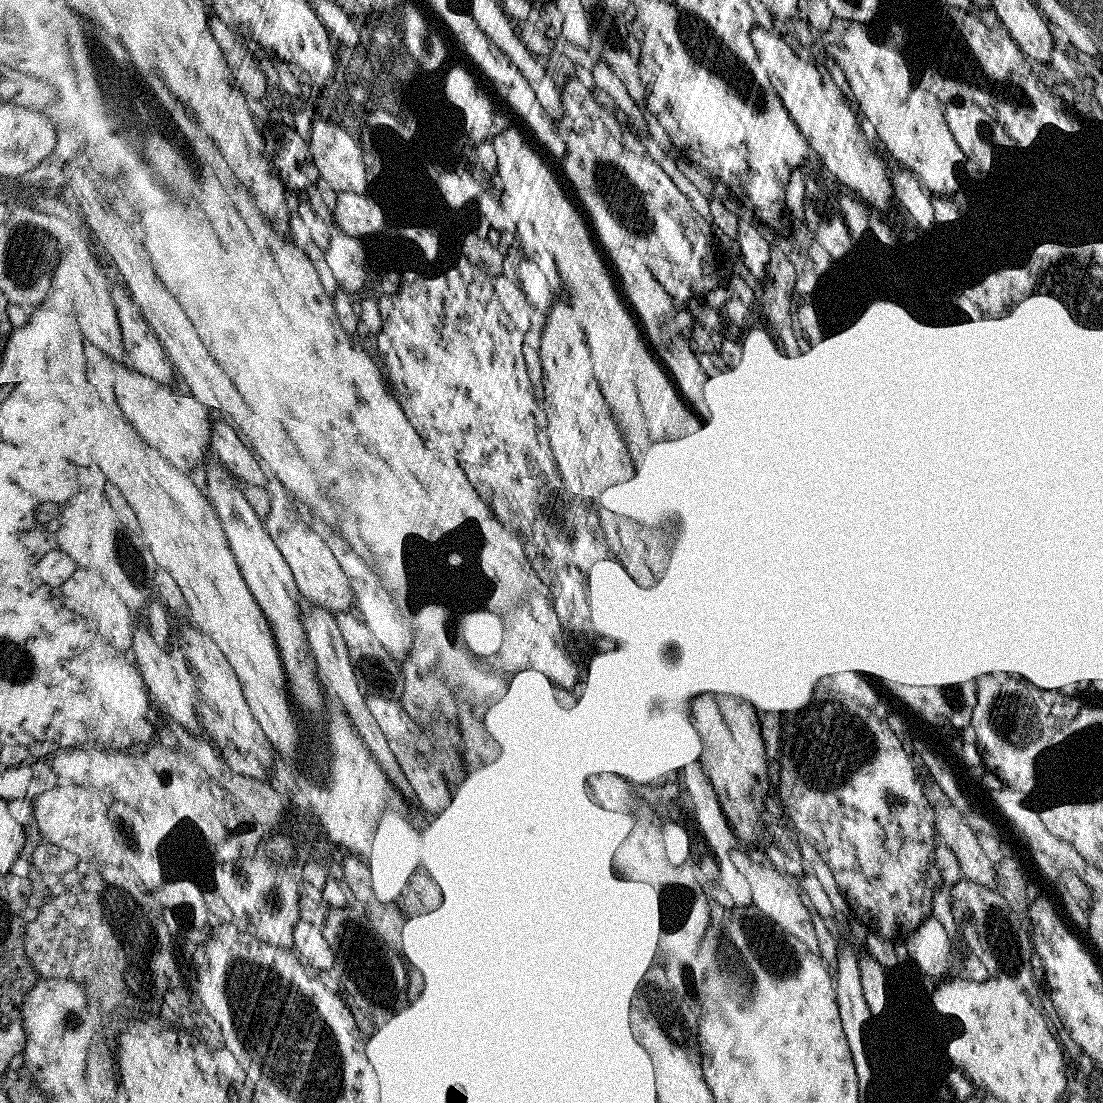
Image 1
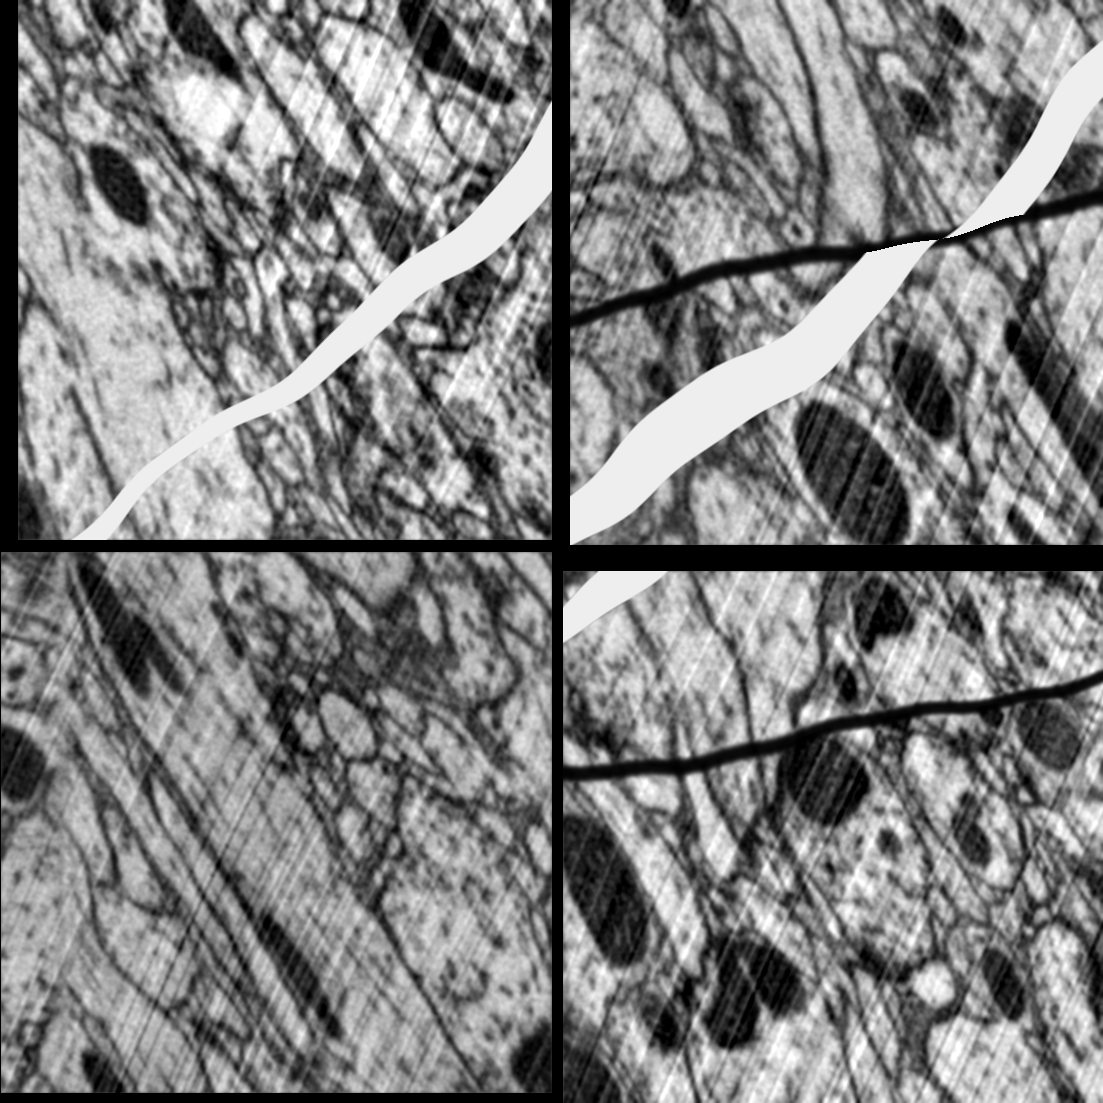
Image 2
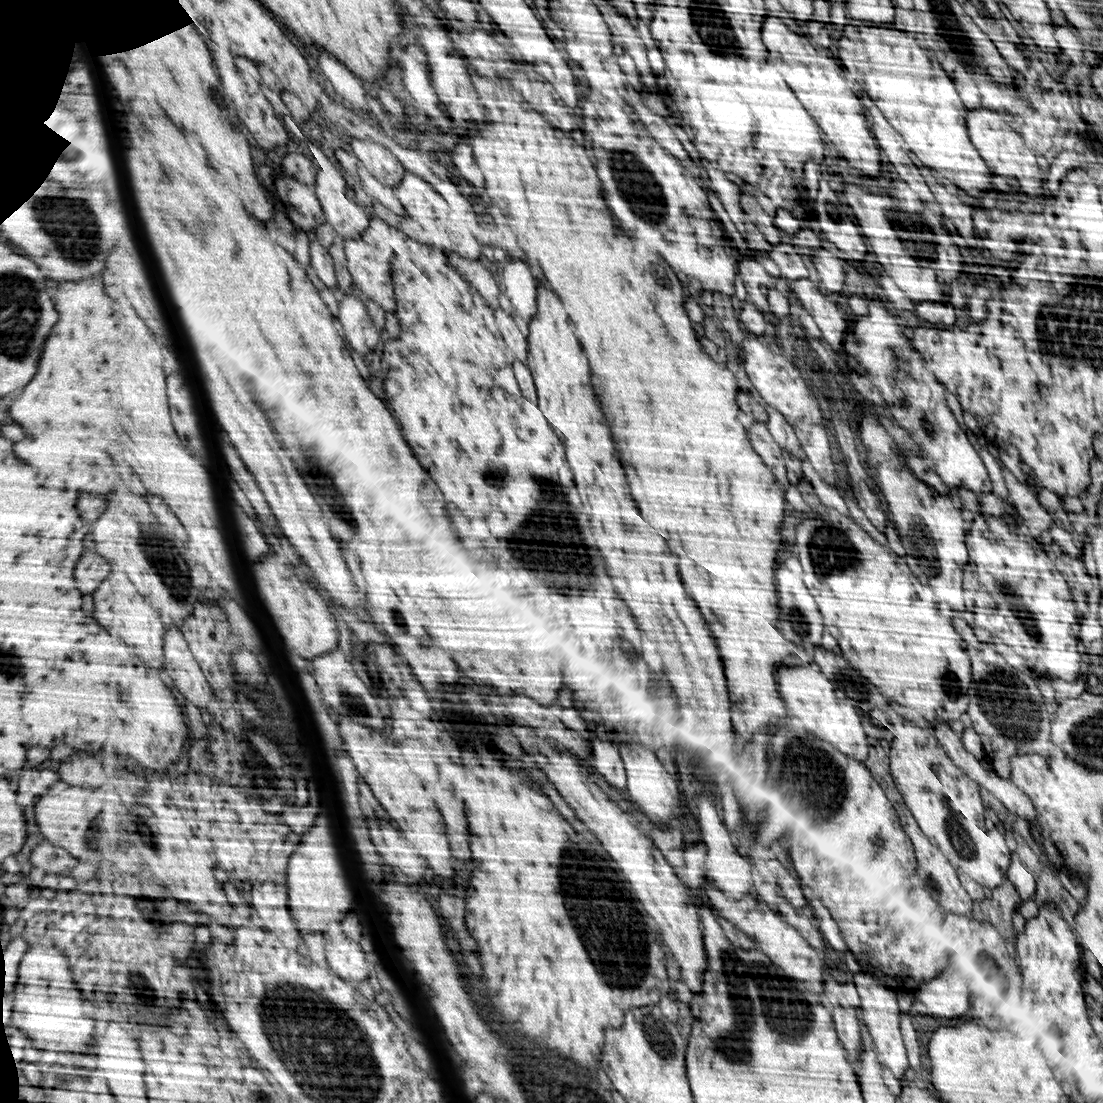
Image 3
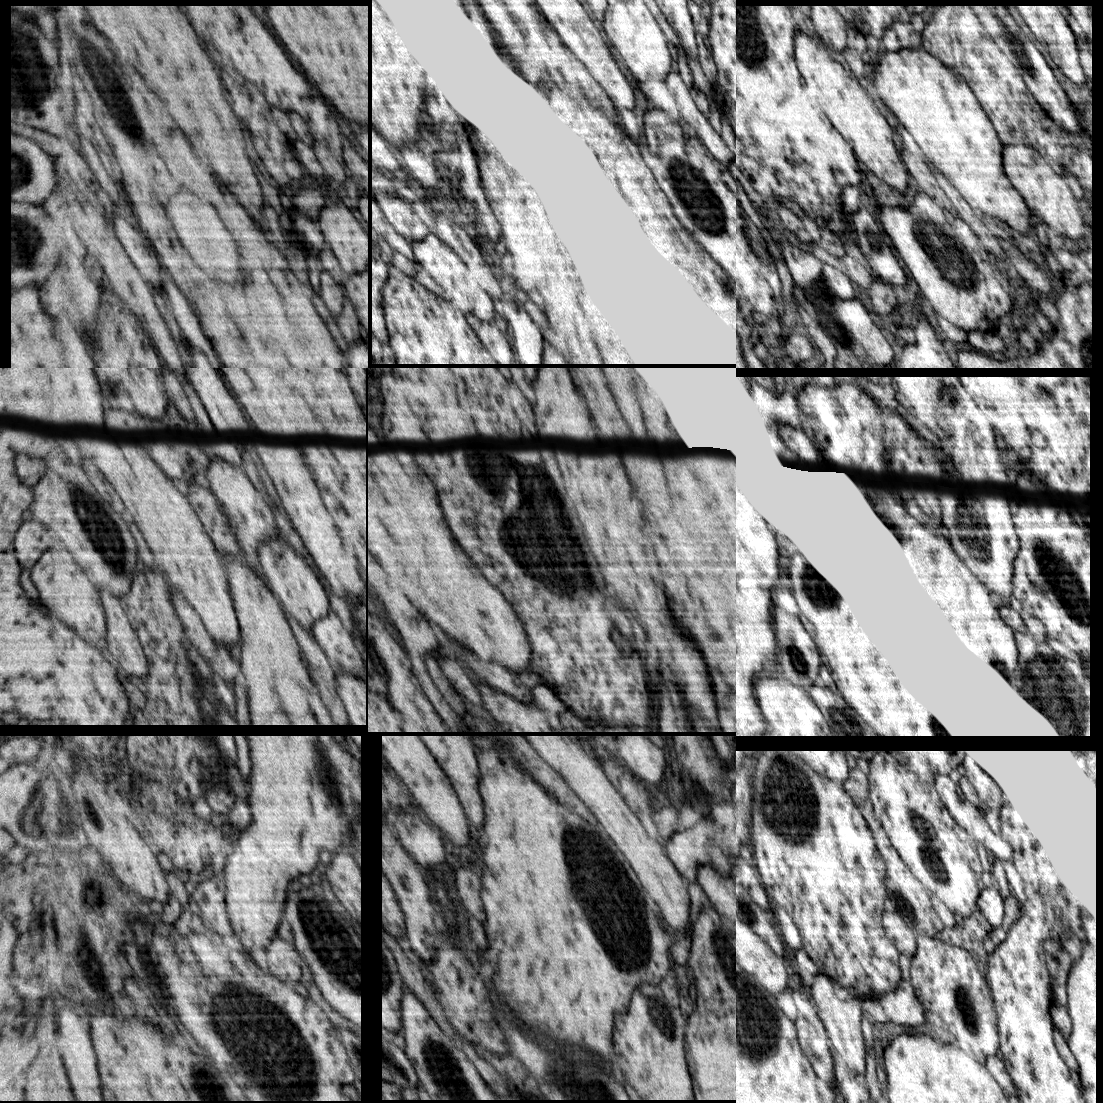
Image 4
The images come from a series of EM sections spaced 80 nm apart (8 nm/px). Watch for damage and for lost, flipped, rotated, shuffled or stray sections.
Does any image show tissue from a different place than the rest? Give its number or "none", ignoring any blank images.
none

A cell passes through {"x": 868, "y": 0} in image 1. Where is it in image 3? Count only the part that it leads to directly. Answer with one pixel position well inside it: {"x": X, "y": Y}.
{"x": 870, "y": 5}

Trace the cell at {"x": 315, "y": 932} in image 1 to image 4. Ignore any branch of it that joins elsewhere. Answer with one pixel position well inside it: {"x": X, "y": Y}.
{"x": 284, "y": 961}

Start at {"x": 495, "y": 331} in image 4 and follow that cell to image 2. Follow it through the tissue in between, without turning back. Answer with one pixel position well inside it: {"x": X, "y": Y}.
{"x": 496, "y": 824}

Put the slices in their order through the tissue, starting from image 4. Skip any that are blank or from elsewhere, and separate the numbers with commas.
4, 3, 2, 1

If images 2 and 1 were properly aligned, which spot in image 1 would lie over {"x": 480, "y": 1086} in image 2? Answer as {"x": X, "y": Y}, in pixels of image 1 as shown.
{"x": 504, "y": 535}

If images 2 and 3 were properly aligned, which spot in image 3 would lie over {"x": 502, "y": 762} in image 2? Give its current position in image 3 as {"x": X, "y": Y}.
{"x": 472, "y": 204}

